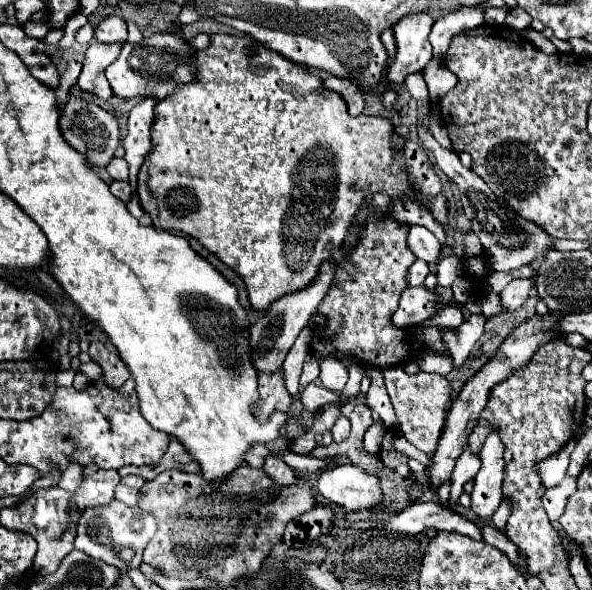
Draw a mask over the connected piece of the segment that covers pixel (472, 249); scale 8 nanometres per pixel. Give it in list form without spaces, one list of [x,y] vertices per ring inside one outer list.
[[[474,233],[466,235],[466,255],[482,255],[484,247],[480,243],[480,239]]]

